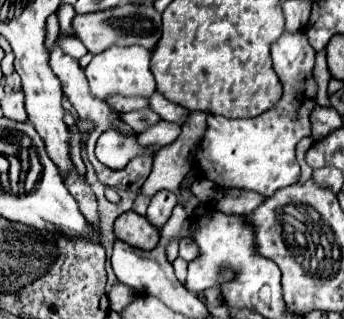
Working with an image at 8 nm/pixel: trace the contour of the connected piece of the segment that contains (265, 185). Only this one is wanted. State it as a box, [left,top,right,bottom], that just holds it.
[201,32,317,196]

